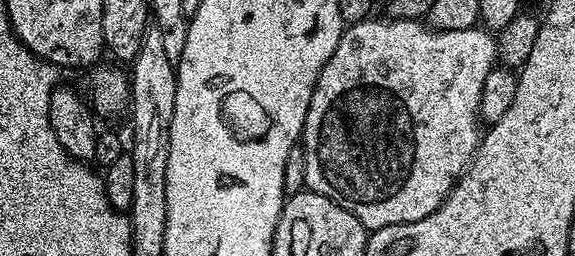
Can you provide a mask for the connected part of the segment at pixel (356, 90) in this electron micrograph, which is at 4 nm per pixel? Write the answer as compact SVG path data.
M367 19L357 21L355 25L346 25L340 35L340 43L336 43L336 51L332 51L332 59L324 63L320 75L316 79L316 87L312 91L312 99L308 103L308 115L304 119L304 127L300 144L304 149L307 161L305 188L311 193L319 193L332 203L340 203L344 211L352 211L356 219L367 231L396 227L400 223L416 223L416 219L424 219L432 215L444 203L446 196L454 190L454 184L466 172L474 153L478 150L480 140L480 99L484 91L484 83L491 69L498 61L498 43L495 34L475 27L464 31L444 31L431 29L429 24L421 20L404 21L401 19L385 19L374 21Z

